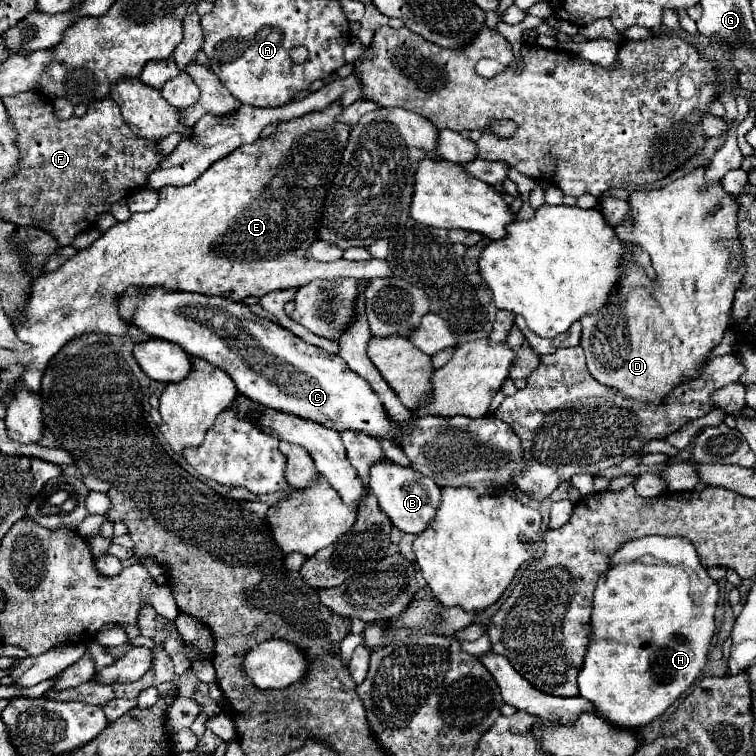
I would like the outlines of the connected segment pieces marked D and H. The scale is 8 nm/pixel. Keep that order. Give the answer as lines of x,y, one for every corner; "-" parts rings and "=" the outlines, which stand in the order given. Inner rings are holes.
698,166
690,172
686,172
682,178
674,180
672,184
668,184
666,188
660,188
660,190
634,190
628,198
628,206
630,206
630,218
624,220
622,224
616,226
616,236
620,238
620,242
624,242
626,248
632,248
634,252
636,250
644,250
648,256
650,256
650,262
652,262
652,268
656,272
656,278
648,278
644,274
644,268
642,266
634,266
630,260
622,266
626,270
622,270
622,278
620,282
614,286
608,302
596,312
596,314
584,314
584,318
580,320
582,322
582,340
580,340
580,346
584,348
586,352
586,364
588,364
588,370
590,374
600,382
600,384
606,384
606,386
612,386
612,388
618,388
620,392
624,392
626,396
630,398
636,398
638,402
660,402
664,398
664,394
668,394
676,384
680,384
682,380
686,378
696,378
698,376
698,370
700,366
704,364
704,358
706,354
716,346
720,344
722,340
722,334
724,330
728,330
728,316
730,316
730,310
732,310
732,302
734,302
734,292
736,288
740,286
740,278
744,274
744,250
740,250
740,242
738,242
738,228
736,228
736,200
732,198
732,194
724,192
722,188
722,180
706,186
706,166
=
644,536
624,542
594,592
594,636
578,674
580,696
620,728
640,728
662,716
706,664
716,602
718,584
700,564
690,540

